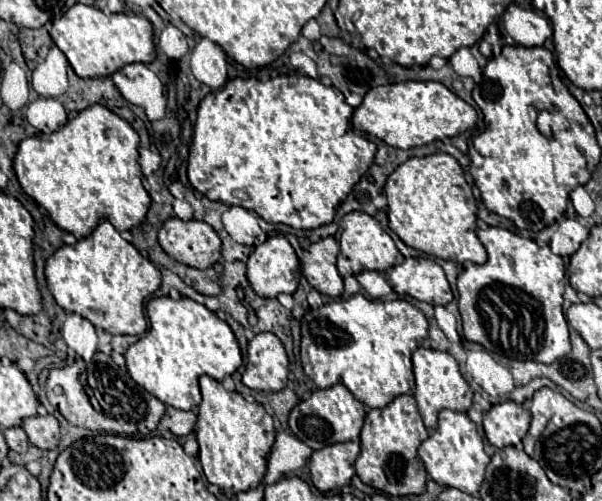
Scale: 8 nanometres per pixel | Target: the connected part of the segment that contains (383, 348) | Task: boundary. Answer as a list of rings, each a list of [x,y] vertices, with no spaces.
[[[361,293],[351,295],[345,301],[331,301],[321,305],[319,309],[311,309],[305,313],[301,321],[301,363],[307,377],[311,377],[317,387],[327,389],[335,383],[341,383],[367,407],[385,407],[395,397],[411,393],[415,387],[411,353],[423,343],[427,337],[427,319],[425,315],[403,299],[395,301],[379,301],[367,299]]]

